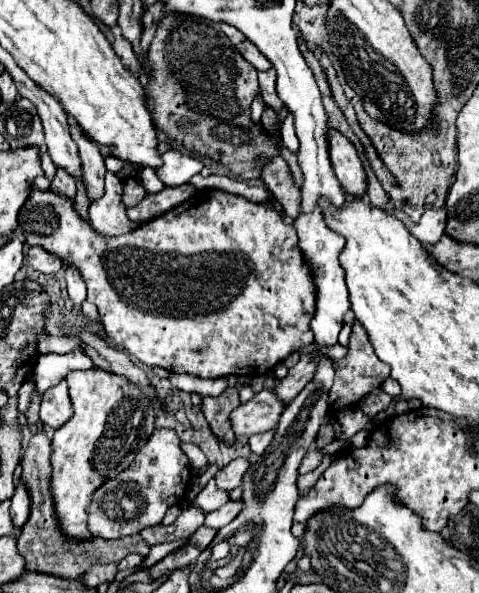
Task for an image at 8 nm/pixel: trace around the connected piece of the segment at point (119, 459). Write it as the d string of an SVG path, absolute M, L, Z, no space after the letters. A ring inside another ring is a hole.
M90 368L90 370L72 370L66 376L68 382L68 394L70 394L70 402L74 408L74 416L54 432L52 438L52 496L56 502L56 512L58 512L58 520L62 524L62 532L66 532L66 536L74 536L74 538L86 538L90 536L88 528L86 528L86 506L92 500L94 490L98 490L102 486L102 482L106 482L110 478L112 466L114 466L114 474L118 472L118 468L128 468L136 456L136 452L148 442L148 438L152 436L154 428L156 428L156 412L154 412L154 404L152 400L136 386L132 384L126 376L120 374L112 374L106 372L102 368Z

